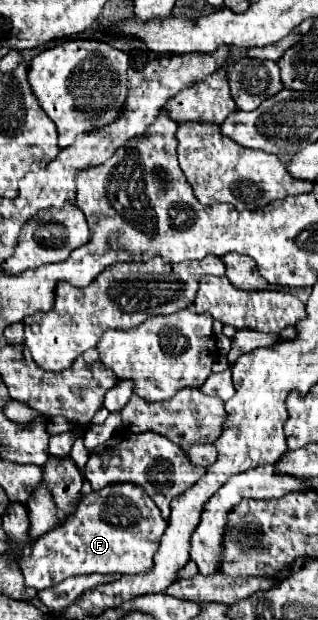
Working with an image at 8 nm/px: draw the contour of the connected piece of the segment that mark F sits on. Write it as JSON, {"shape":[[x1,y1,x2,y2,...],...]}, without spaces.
{"shape":[[116,483,100,491,92,491,82,497,76,513,54,531,46,533,34,541,32,551,22,557,20,569,24,573,24,583,36,591,50,589,74,575,86,573,144,573,152,569,152,557,160,545,160,537,166,529,166,521,160,515,160,509,146,495,146,491,134,483]]}

